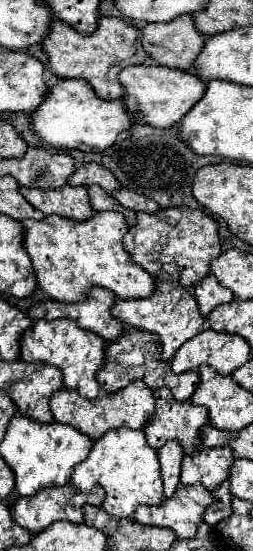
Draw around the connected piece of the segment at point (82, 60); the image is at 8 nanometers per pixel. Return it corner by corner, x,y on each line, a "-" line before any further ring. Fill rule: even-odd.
101,18
99,28
93,34
81,34
61,20
53,20
47,40
43,40
43,50
49,56
51,70
59,78
83,78
87,80
97,96
103,99
122,99
125,95
118,74
133,64
143,64
147,52
141,46
141,28
123,18

